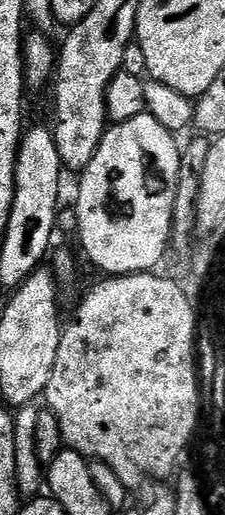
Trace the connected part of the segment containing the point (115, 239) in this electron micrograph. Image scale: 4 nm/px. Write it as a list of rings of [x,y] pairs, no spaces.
[[[144,113],[141,116],[133,116],[133,120],[125,120],[124,122],[116,122],[103,135],[101,144],[97,148],[97,152],[93,156],[93,160],[82,171],[81,177],[78,179],[80,188],[80,199],[77,200],[75,206],[76,214],[79,217],[79,228],[77,231],[77,239],[83,245],[83,250],[87,253],[87,258],[102,273],[107,276],[122,276],[125,274],[145,274],[156,269],[155,266],[163,258],[163,253],[169,250],[171,240],[171,221],[173,220],[173,200],[177,196],[177,176],[179,175],[179,159],[181,157],[181,146],[178,146],[176,135],[170,134],[165,128],[161,128],[161,124],[157,124],[157,120],[153,120],[153,116]]]

